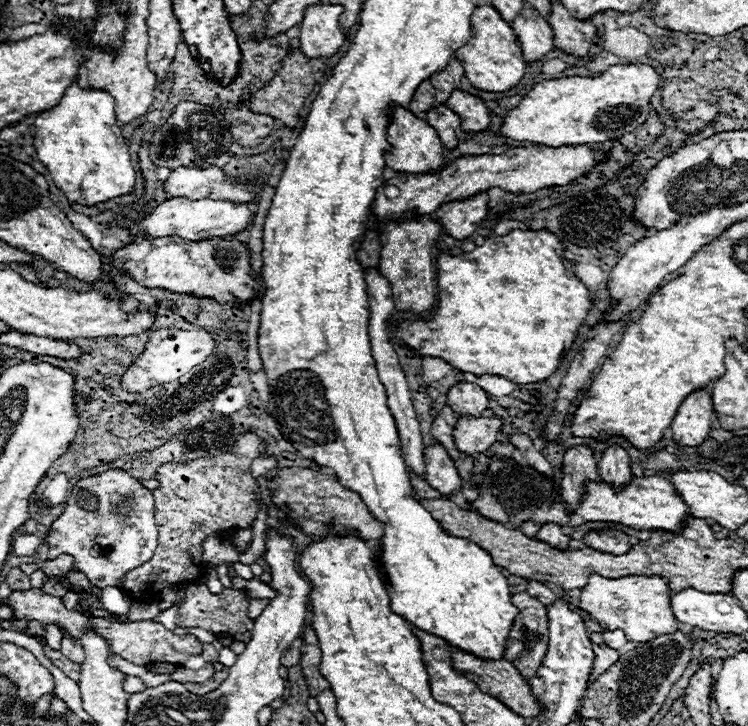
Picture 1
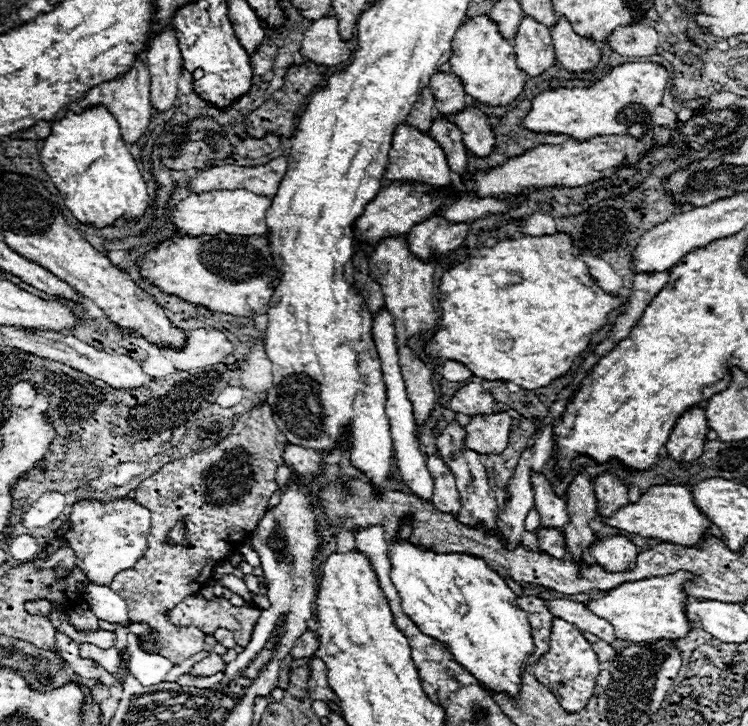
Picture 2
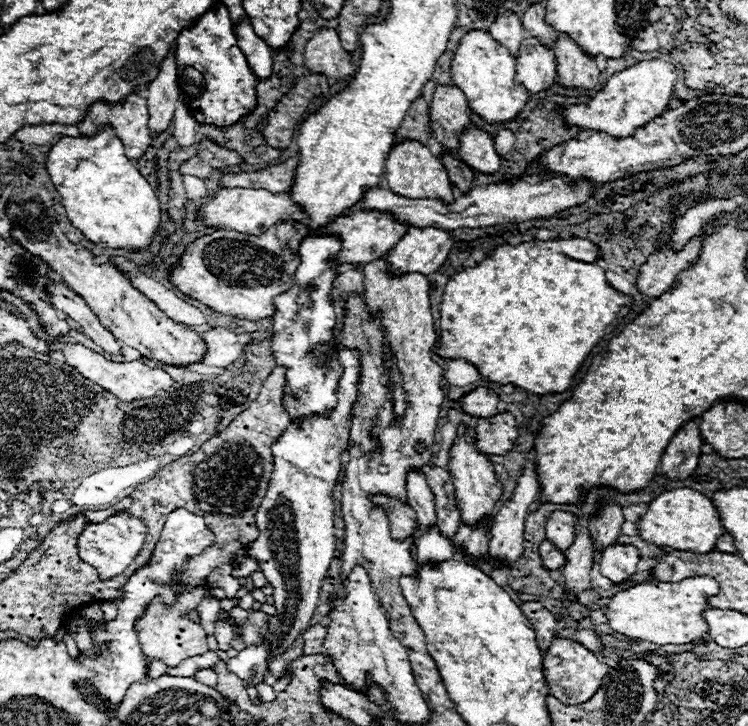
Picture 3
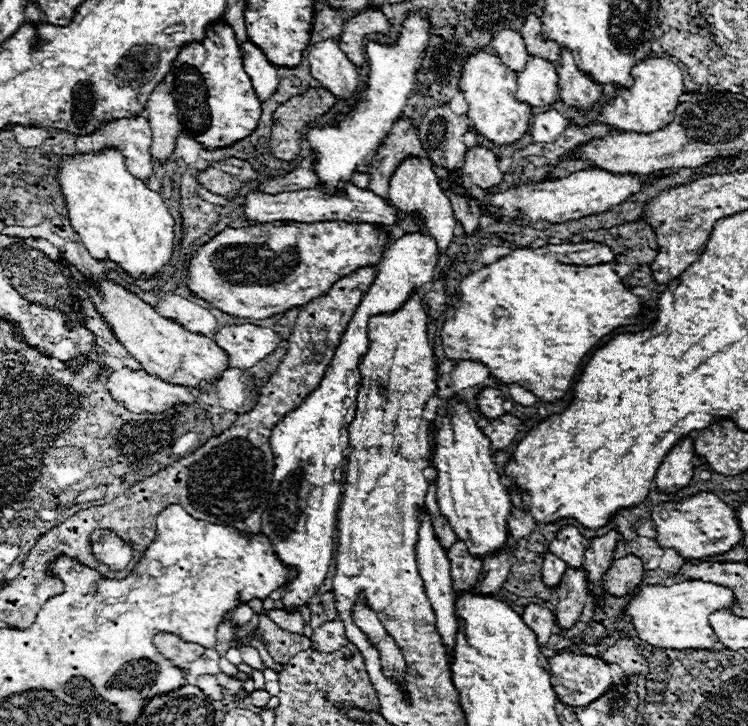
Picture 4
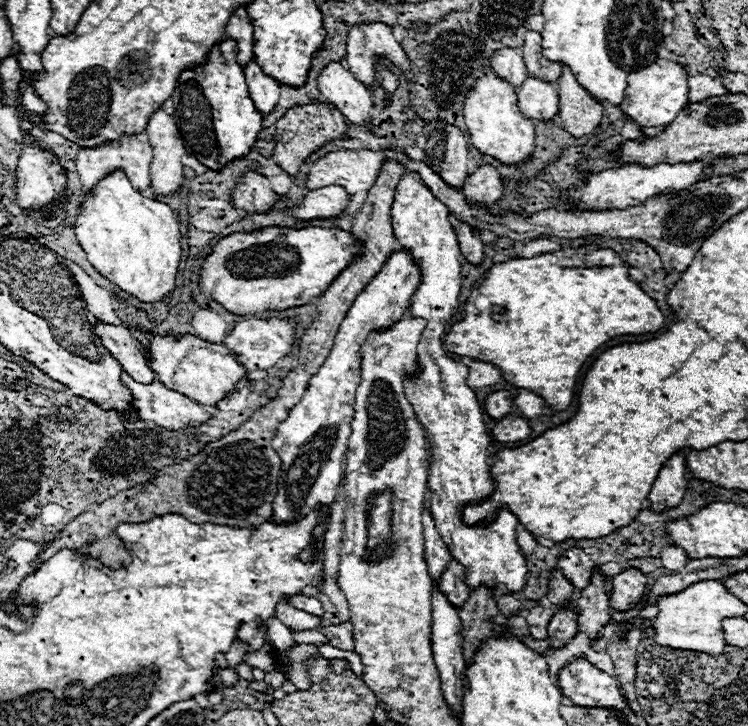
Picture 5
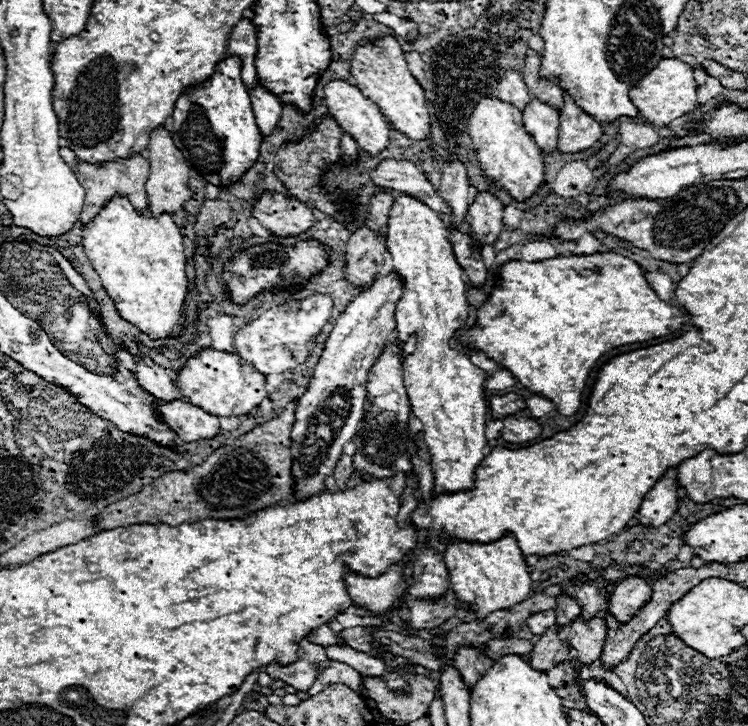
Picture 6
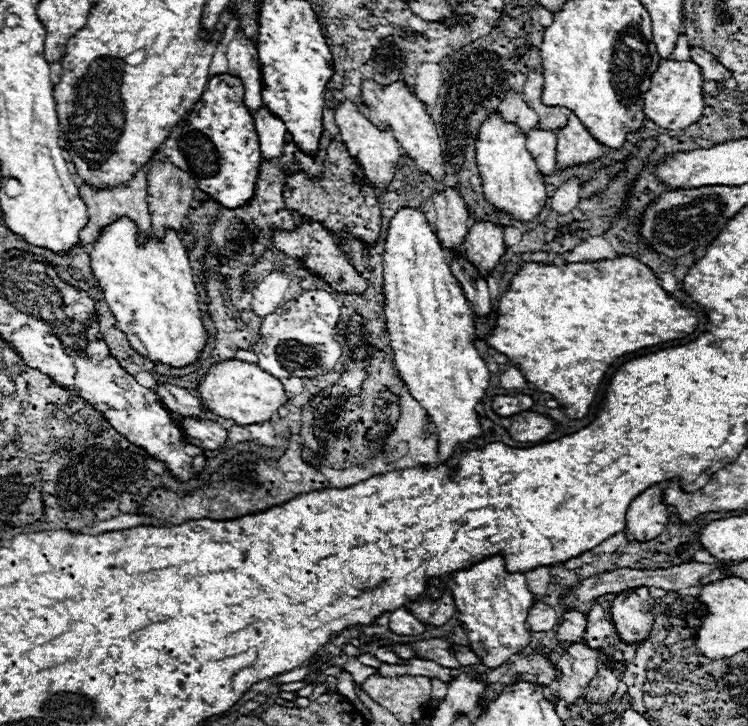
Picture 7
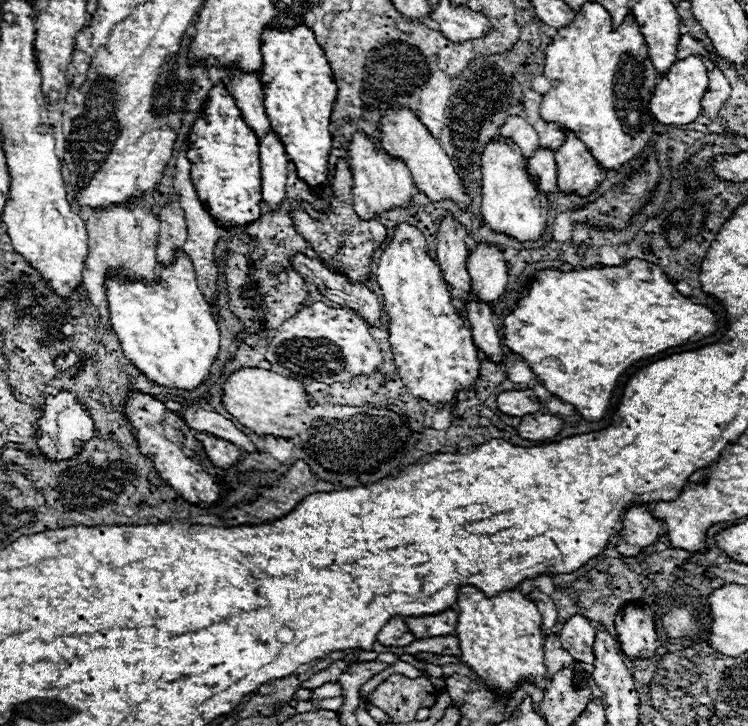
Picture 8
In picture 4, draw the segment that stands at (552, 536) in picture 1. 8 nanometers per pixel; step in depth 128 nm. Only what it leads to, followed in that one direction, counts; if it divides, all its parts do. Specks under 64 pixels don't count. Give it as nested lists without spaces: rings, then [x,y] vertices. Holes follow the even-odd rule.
[[[548,552],[546,558],[544,558],[544,564],[542,564],[542,580],[544,580],[544,584],[548,588],[558,588],[562,576],[566,572],[566,568],[568,566],[560,558],[556,558],[554,554]]]

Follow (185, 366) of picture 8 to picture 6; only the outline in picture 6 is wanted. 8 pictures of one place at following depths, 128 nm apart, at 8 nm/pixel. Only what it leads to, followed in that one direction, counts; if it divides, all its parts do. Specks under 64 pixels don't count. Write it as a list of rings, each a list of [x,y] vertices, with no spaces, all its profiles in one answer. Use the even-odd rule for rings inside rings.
[[[114,196],[102,212],[82,228],[82,246],[86,250],[86,256],[92,264],[92,268],[98,272],[104,290],[114,300],[118,314],[148,334],[152,340],[164,340],[164,338],[178,338],[184,332],[184,302],[188,294],[188,276],[186,276],[186,256],[184,256],[184,244],[182,234],[178,226],[174,224],[170,214],[162,214],[160,218],[152,218],[150,214],[140,216],[134,206],[128,202],[128,198]]]

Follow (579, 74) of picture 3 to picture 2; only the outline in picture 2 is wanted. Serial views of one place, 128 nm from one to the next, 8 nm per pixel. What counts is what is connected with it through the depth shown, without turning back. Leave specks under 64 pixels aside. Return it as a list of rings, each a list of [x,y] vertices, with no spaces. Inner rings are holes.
[[[558,20],[556,26],[550,28],[552,44],[556,52],[556,60],[568,72],[590,72],[600,62],[600,50],[596,42],[588,38],[580,38],[572,32],[568,20]]]

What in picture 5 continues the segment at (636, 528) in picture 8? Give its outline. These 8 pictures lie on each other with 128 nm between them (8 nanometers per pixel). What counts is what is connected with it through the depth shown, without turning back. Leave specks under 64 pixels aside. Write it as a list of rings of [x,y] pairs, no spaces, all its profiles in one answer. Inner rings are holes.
[[[674,454],[662,466],[662,470],[654,482],[654,486],[648,494],[648,506],[656,512],[678,506],[684,498],[686,486],[688,486],[688,480],[686,480],[684,454]]]

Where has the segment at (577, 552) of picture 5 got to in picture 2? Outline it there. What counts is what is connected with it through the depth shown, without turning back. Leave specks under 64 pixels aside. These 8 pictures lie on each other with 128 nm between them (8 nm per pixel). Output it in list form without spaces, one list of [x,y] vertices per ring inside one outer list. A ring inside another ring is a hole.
[[[532,474],[532,488],[534,488],[534,508],[540,514],[542,526],[564,530],[564,526],[570,522],[566,500],[554,494],[552,484],[544,474]]]

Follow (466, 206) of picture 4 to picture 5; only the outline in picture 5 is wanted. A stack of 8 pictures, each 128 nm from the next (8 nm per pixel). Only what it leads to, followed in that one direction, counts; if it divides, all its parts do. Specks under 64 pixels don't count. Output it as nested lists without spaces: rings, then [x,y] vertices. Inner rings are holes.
[[[450,216],[450,222],[452,222],[452,228],[456,230],[462,256],[464,256],[470,264],[474,264],[474,266],[482,264],[482,260],[484,260],[484,244],[482,244],[482,240],[480,240],[480,236],[478,236],[478,230],[470,228],[468,224],[460,222],[460,220],[454,218],[454,216]]]

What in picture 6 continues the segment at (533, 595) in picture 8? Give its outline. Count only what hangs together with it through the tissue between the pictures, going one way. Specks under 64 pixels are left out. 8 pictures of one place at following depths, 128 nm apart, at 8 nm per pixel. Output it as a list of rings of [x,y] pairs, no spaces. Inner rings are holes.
[[[544,610],[544,612],[538,612],[538,614],[532,614],[528,620],[526,620],[528,628],[532,630],[532,634],[536,636],[542,636],[546,632],[546,628],[554,626],[556,624],[556,612],[554,610]]]

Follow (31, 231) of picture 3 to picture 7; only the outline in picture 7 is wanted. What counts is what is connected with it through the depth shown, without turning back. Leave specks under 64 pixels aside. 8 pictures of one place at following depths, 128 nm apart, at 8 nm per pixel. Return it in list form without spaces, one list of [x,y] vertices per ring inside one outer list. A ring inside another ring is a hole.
[[[226,360],[222,364],[214,364],[200,382],[198,392],[202,394],[202,404],[208,410],[216,412],[220,418],[232,418],[240,426],[268,422],[274,414],[278,414],[280,406],[288,402],[284,386],[278,378],[260,370],[258,364],[248,364],[240,360]]]

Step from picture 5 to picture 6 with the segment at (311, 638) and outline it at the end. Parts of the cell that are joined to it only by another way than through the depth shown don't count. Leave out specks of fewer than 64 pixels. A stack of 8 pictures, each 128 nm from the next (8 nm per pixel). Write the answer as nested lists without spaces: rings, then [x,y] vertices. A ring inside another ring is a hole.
[[[326,646],[326,654],[328,654],[330,660],[338,660],[338,662],[352,666],[362,676],[382,676],[382,674],[386,674],[384,660],[368,656],[368,654],[360,654],[358,650],[348,650],[348,648],[342,648],[342,646]]]

